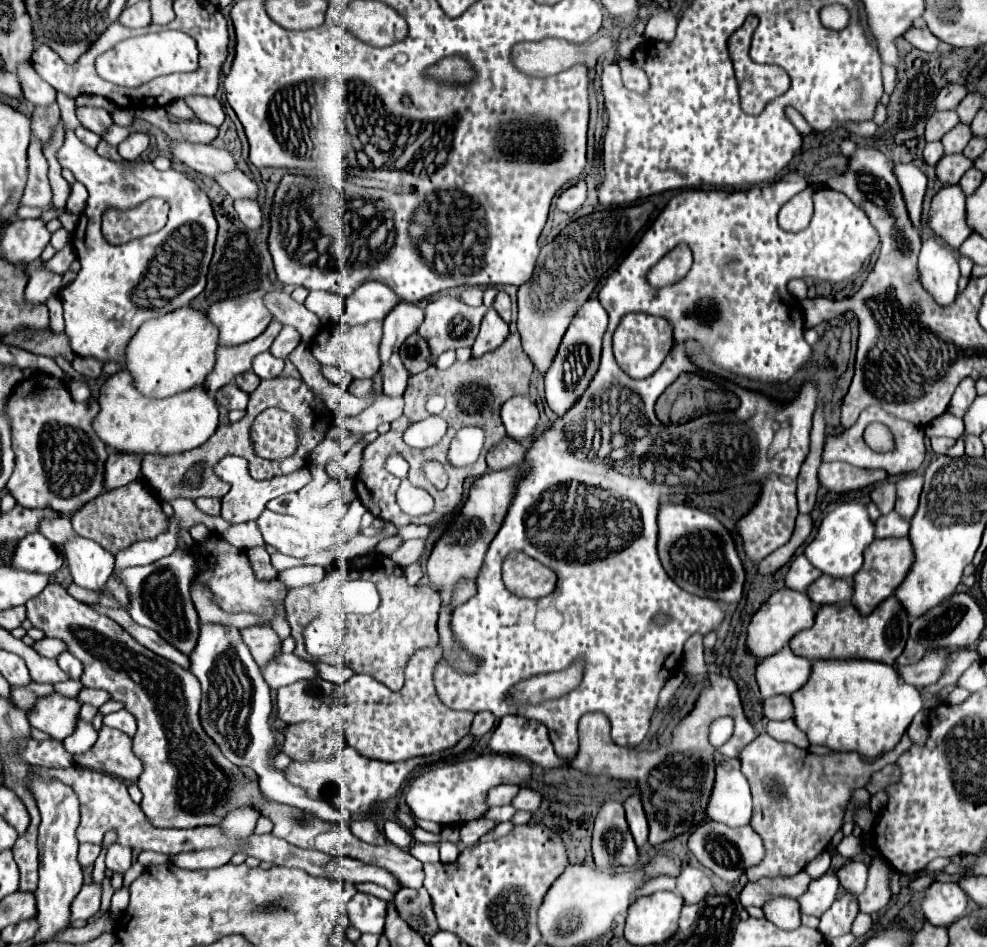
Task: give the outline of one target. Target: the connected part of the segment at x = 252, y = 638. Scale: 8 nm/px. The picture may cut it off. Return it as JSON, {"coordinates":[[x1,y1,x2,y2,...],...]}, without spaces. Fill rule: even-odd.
{"coordinates":[[250,626,240,632,244,644,248,644,248,650,252,652,252,658,256,660,258,668,264,668,268,660,272,660,274,652,280,648,280,638,272,628,264,626]]}

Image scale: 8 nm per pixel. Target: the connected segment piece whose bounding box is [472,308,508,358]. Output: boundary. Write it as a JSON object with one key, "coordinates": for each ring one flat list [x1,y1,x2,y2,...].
{"coordinates":[[488,308,482,326,480,326,480,334,472,346,472,356,480,358,490,350,500,348,500,344,504,344,508,336,508,324,494,312,494,308]]}

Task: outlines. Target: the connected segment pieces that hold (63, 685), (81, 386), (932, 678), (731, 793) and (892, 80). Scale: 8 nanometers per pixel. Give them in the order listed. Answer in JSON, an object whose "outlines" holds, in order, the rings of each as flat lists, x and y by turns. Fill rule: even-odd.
{"outlines":[[[67,680,54,685,54,690,66,697,76,698,78,693,83,689,80,680]],[[70,381,67,388,70,390,72,398,78,402,86,401,91,396,90,389,86,383]],[[934,650,934,652,928,652,916,664,908,664,908,666,896,664,896,668,900,672,900,678,904,678,908,684,912,684,916,688,928,686,928,684,934,684,940,678,942,668,946,666,948,654,950,654,950,650]],[[714,754,716,780,706,814,712,820,724,822,732,828,750,824,752,796,746,776,740,772,740,760]],[[882,64,882,80,884,80,884,92,892,94,896,84,896,68,890,64]]]}

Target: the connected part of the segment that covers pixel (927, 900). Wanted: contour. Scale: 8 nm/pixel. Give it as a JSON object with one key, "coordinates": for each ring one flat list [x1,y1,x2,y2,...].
{"coordinates":[[932,882,920,902,920,912,934,926,950,926,968,904,968,896,956,882]]}

